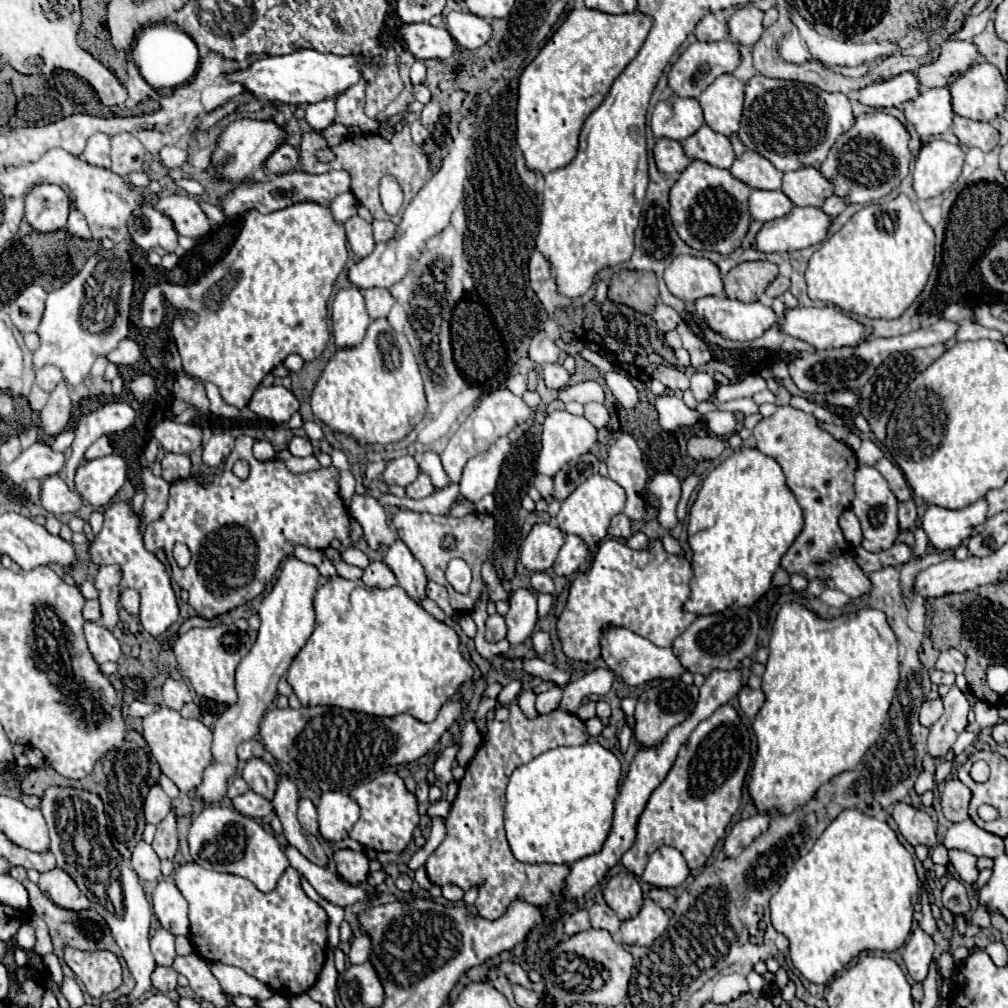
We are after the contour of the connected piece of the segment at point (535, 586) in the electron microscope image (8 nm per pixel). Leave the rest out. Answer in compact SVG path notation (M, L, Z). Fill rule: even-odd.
M533 573L531 575L531 589L535 593L553 593L555 585L547 573Z

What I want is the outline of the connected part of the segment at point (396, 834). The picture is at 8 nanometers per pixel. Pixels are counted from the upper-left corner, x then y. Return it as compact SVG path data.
M383 773L371 783L353 789L349 795L361 807L361 817L355 823L353 831L349 833L351 839L359 841L363 847L371 847L375 851L385 851L385 853L389 851L399 853L407 847L415 827L419 825L419 813L415 795L405 789L403 779L397 773Z

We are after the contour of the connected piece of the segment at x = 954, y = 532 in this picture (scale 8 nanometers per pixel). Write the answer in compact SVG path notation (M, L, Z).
M979 499L977 503L963 509L943 509L931 505L921 517L921 529L937 551L953 551L955 547L963 545L971 537L973 527L985 523L985 519L985 499Z

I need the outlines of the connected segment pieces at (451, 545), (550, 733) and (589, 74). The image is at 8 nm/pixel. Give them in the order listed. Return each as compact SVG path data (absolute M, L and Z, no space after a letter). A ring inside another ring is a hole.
M399 509L393 515L393 525L397 529L399 539L409 547L409 551L415 555L415 559L423 565L423 569L427 573L427 579L447 587L451 607L459 613L471 611L475 601L479 599L479 595L483 591L481 565L489 557L489 551L495 543L495 521L493 521L493 517L487 515L487 513L471 513L471 515L455 519L455 517L447 517L447 515L431 515L431 513L415 513L415 511L409 511L409 509ZM453 557L461 557L473 571L473 581L471 581L469 593L465 593L465 595L457 593L445 579L447 563Z
M511 703L507 721L503 723L495 719L487 721L487 739L479 747L473 761L467 765L465 777L459 781L457 799L453 801L451 813L445 819L447 835L425 863L429 879L439 887L455 883L467 891L469 887L479 887L479 883L483 883L483 887L479 887L477 911L485 919L501 917L507 905L519 897L541 907L545 913L545 921L527 937L525 951L529 959L533 959L535 955L537 939L541 937L543 927L559 917L559 907L563 905L563 885L569 867L551 863L529 865L513 857L503 829L505 787L515 767L529 763L531 759L549 749L561 745L583 745L585 741L587 741L585 723L579 717L559 709L547 715L539 715L537 719L527 719L519 705Z
M579 9L567 15L565 23L519 79L517 143L531 171L547 175L573 161L585 119L603 103L613 79L637 55L651 27L653 17L639 11L609 15L595 9Z

